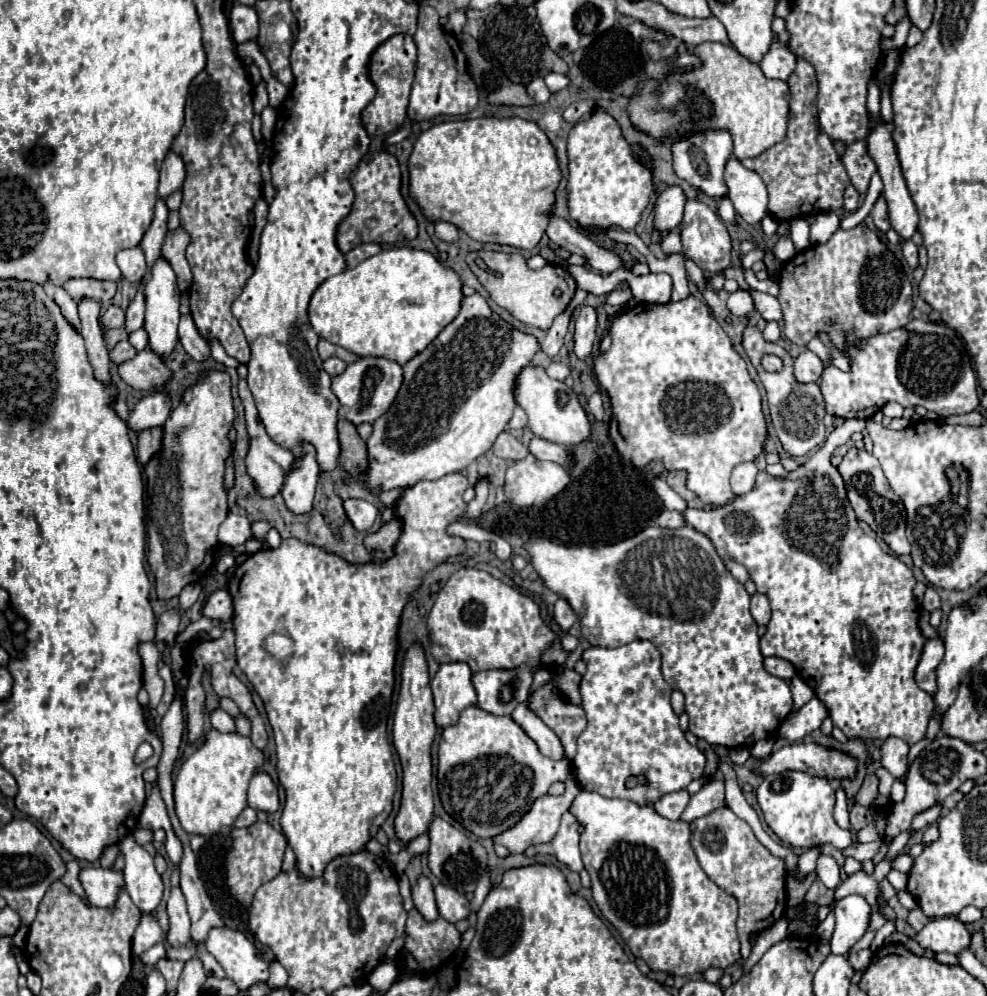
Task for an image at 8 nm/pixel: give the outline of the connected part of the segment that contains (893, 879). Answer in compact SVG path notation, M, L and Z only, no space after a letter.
M890 871L888 873L888 877L886 877L888 881L890 881L890 885L896 889L896 891L902 891L904 887L906 887L906 879L908 879L908 875L906 873L900 873L900 871Z

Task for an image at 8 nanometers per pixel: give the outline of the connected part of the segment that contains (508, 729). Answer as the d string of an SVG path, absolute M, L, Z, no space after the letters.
M470 705L460 711L458 723L442 731L438 743L438 773L448 781L450 787L450 805L446 807L448 815L454 817L464 829L476 837L494 837L524 817L532 803L548 793L548 787L556 781L566 781L570 775L568 761L552 761L544 757L536 743L514 723L512 717L496 717L476 705Z

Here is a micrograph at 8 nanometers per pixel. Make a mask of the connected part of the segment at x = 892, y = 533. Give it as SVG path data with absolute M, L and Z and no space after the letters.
M852 447L846 457L840 463L840 473L844 477L846 483L846 491L848 491L848 499L856 511L856 517L864 523L870 525L870 529L888 543L888 547L896 553L896 555L908 555L910 553L910 543L906 539L906 511L904 505L900 501L900 497L890 489L880 463L876 461L876 457L872 453L868 453L866 449L856 449Z

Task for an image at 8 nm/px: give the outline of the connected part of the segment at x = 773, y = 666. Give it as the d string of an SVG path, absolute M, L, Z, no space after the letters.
M766 657L766 659L764 659L764 669L770 671L772 675L784 679L784 681L790 681L790 679L796 675L794 665L792 665L790 661L780 659L780 657Z

